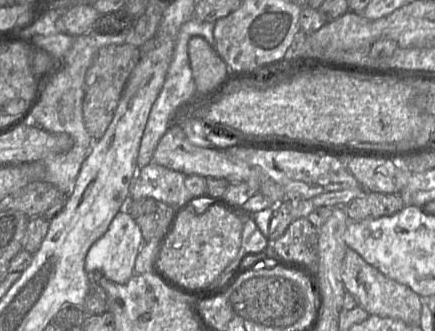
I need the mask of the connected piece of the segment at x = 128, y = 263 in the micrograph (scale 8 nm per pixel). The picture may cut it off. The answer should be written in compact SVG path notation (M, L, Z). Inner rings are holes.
M123 209L115 215L107 231L89 248L85 257L85 271L87 274L100 272L111 281L124 284L135 274L135 260L143 242L139 226L130 213Z

